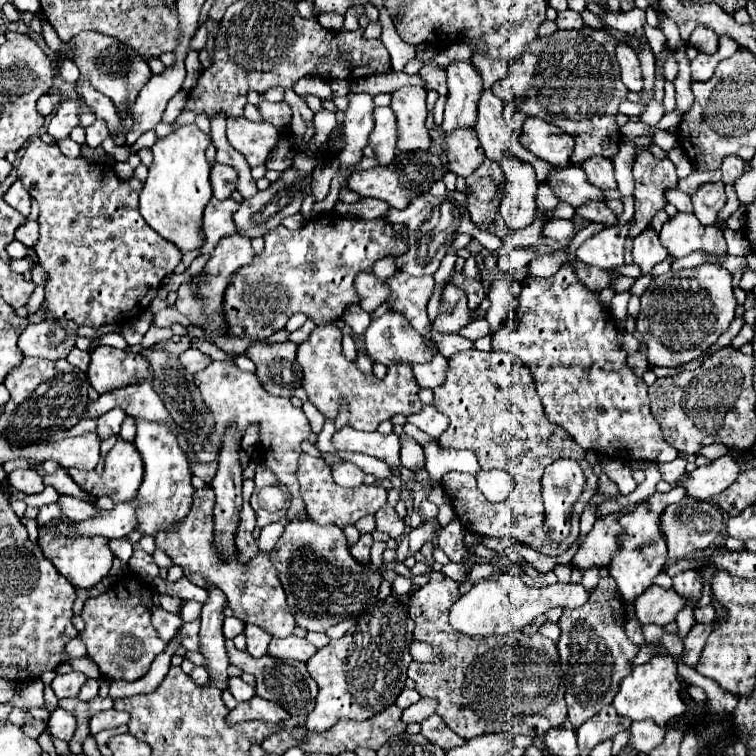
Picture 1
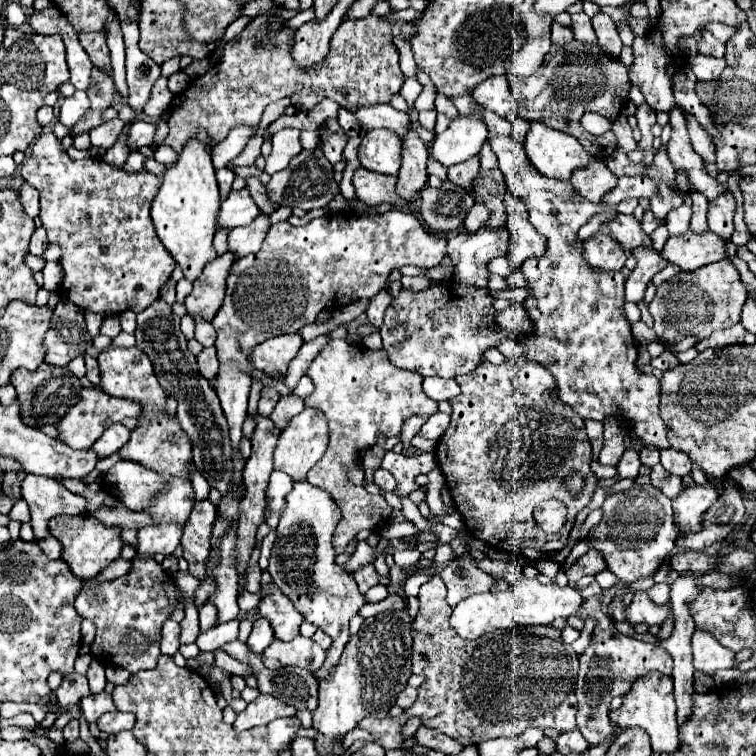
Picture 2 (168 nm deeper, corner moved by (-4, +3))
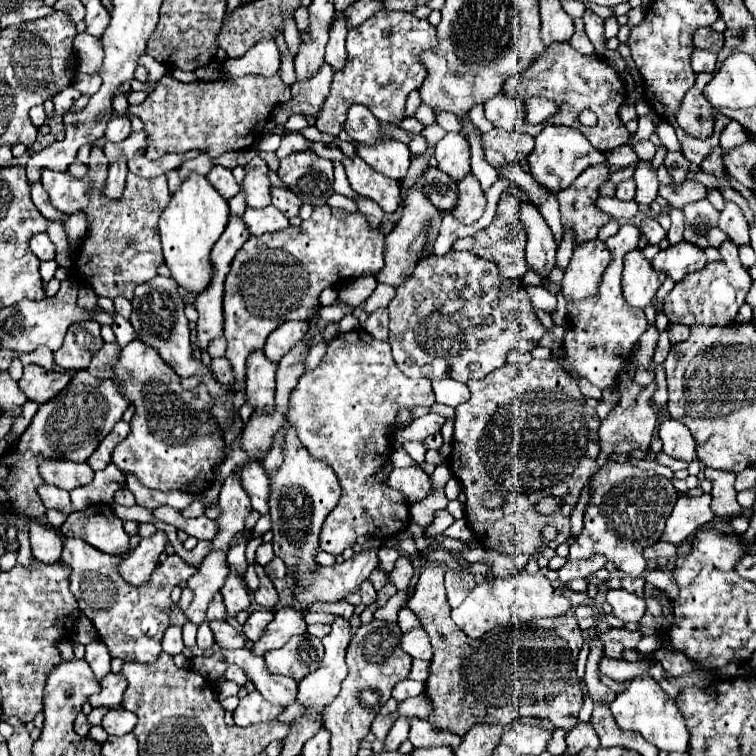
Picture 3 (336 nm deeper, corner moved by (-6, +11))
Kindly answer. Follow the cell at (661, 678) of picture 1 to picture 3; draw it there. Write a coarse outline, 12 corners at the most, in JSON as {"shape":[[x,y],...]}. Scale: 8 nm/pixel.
{"shape":[[651,676],[611,702],[621,730],[665,752],[685,752],[677,702]]}

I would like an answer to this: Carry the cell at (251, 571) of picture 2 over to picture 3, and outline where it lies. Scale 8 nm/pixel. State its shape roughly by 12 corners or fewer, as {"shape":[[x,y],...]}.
{"shape":[[255,562],[261,586],[255,590],[255,602],[273,610],[279,602],[277,590]]}

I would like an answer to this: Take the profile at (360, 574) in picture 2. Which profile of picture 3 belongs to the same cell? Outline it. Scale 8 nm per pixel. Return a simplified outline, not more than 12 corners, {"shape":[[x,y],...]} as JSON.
{"shape":[[365,580],[357,592],[347,596],[347,602],[369,604],[375,600],[371,580]]}

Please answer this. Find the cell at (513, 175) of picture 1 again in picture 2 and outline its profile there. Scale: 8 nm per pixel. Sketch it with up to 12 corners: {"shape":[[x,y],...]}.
{"shape":[[505,192],[509,262],[521,268],[543,256],[543,236],[525,204]]}

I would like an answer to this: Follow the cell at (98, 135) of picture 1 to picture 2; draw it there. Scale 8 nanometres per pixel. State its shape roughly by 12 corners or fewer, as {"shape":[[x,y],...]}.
{"shape":[[119,118],[103,122],[89,132],[91,144],[111,148],[123,132]]}

